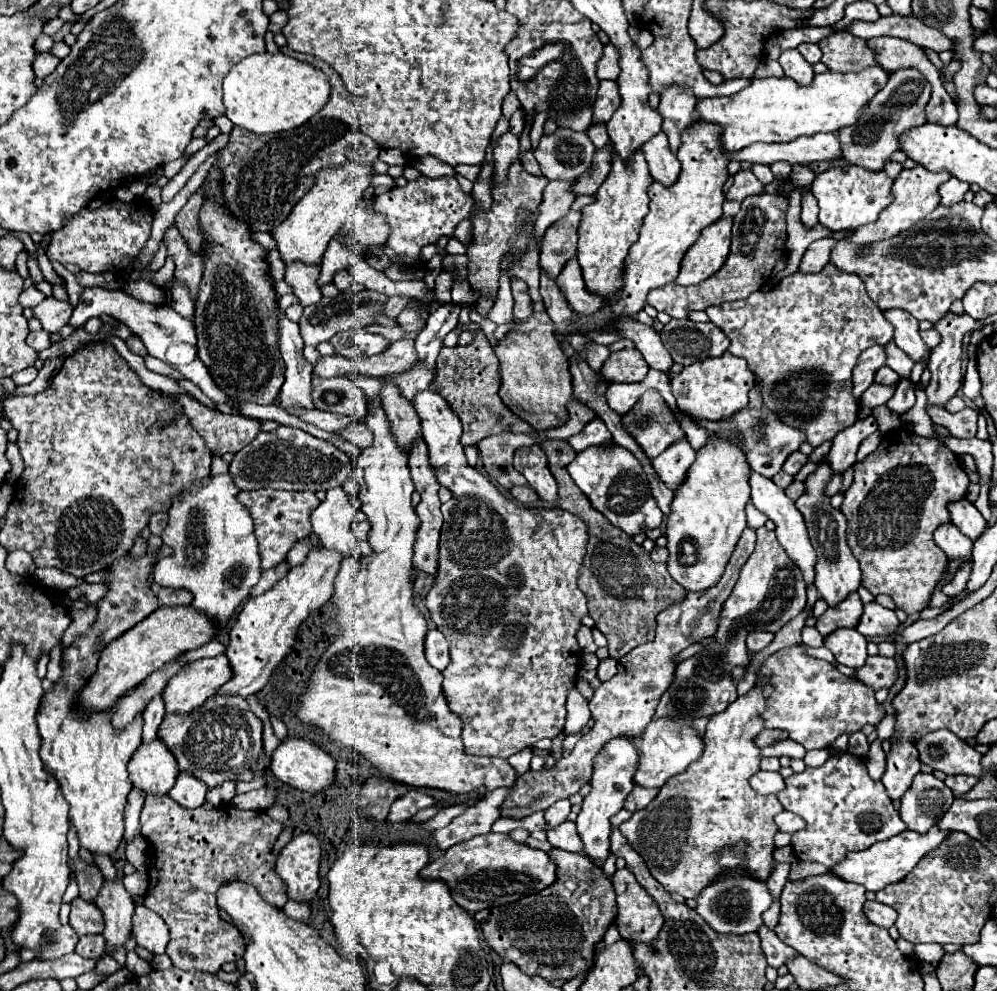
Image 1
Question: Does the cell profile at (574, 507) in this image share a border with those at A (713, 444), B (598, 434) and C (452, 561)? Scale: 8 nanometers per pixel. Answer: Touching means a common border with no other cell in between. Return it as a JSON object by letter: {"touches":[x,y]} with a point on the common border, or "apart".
{"A":{"touches":[674,579]},"B":{"touches":[572,446]},"C":{"touches":[584,554]}}

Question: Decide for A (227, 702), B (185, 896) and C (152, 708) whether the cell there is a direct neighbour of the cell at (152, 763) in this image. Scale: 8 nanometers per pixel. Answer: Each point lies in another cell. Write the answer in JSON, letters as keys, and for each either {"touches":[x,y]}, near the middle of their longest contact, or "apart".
{"A":{"touches":[170,751]},"B":{"touches":[156,794]},"C":{"touches":[150,740]}}

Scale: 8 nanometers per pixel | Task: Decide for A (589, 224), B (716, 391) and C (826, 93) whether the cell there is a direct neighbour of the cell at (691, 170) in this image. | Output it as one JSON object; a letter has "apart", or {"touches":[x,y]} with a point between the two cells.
{"A":{"touches":[635,241]},"B":"apart","C":{"touches":[719,131]}}

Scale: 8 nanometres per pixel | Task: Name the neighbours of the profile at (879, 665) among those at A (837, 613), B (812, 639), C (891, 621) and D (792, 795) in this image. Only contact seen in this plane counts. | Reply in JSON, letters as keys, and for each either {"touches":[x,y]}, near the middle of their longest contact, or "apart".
{"A":"apart","B":"apart","C":"apart","D":"apart"}

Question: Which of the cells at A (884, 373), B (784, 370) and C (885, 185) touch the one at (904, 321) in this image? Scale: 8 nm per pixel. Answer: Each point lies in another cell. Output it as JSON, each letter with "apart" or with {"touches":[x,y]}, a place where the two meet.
{"A":"apart","B":{"touches":[890,323]},"C":"apart"}

